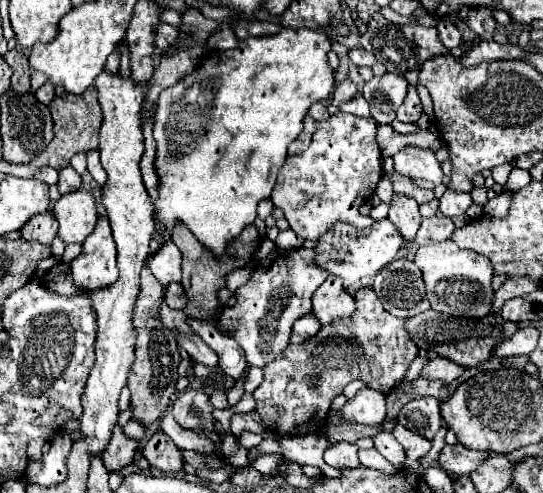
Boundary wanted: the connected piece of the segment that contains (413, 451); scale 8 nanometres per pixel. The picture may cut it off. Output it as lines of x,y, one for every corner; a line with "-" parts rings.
397,424
393,428
393,434
397,438
397,442
405,448
405,456
407,460
403,462
403,470
407,472
415,472
415,474
423,474
423,468
419,466
419,458
423,458
429,448
431,448
431,442
429,440
423,440
423,436
419,434
411,434
407,428
403,428
401,424

